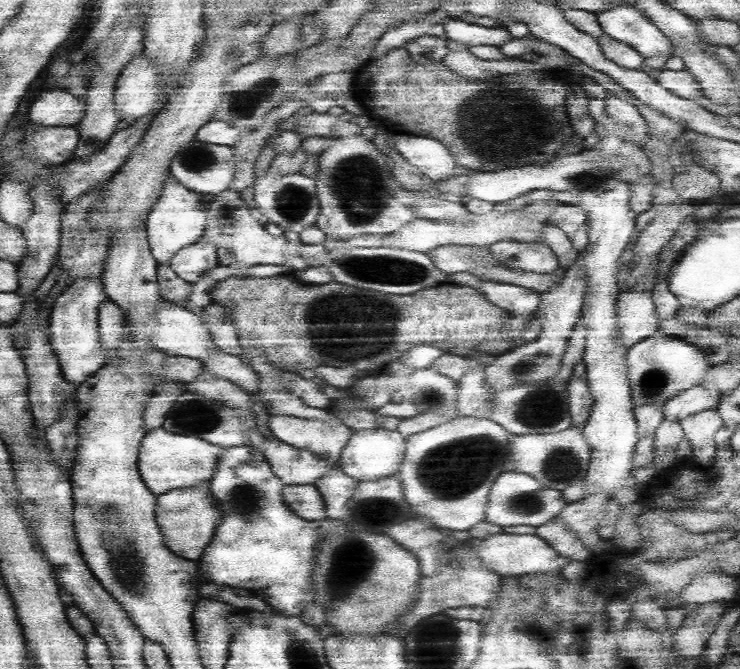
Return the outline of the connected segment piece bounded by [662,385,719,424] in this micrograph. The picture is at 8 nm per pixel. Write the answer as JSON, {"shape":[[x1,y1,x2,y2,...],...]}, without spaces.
{"shape":[[701,386,689,388,680,392,678,396,672,397,662,406,664,420,679,424,684,418,690,418,702,411,717,408,719,400,710,398,706,390]]}

